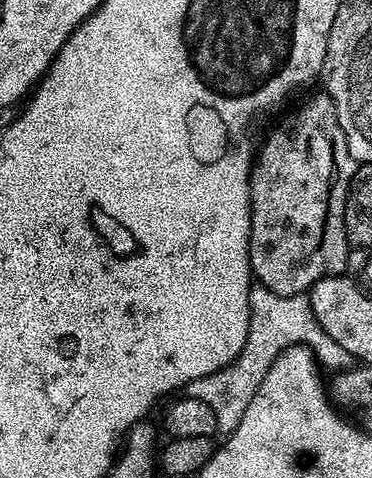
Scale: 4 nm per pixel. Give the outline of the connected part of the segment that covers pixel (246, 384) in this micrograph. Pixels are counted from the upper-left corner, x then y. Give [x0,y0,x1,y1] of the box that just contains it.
[187,286,355,416]

